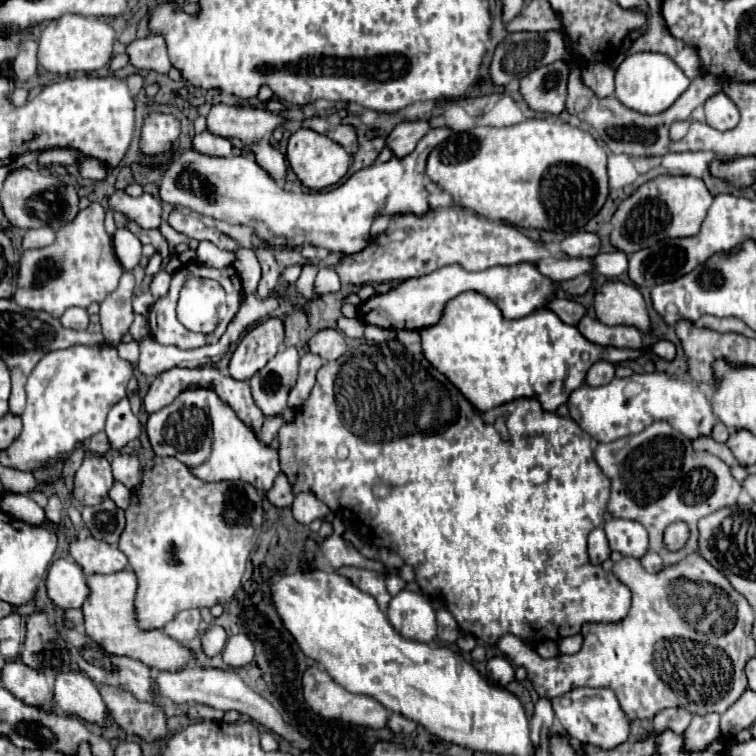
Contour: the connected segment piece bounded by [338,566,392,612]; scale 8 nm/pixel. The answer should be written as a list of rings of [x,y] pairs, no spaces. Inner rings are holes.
[[[342,566],[338,572],[344,574],[362,592],[374,596],[378,606],[380,606],[380,610],[386,612],[388,602],[390,602],[392,596],[388,594],[388,590],[384,586],[384,576],[382,574],[372,572],[372,570],[364,570],[364,568],[352,568],[352,566]]]

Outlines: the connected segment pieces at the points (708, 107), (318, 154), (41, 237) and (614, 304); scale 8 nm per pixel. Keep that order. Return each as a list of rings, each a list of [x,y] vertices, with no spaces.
[[[724,92],[712,96],[704,104],[704,110],[706,110],[707,124],[717,130],[725,131],[732,129],[738,124],[740,119],[736,104]]]
[[[306,128],[296,130],[288,138],[286,160],[288,160],[290,168],[294,170],[294,174],[298,176],[298,180],[310,190],[324,190],[328,186],[334,186],[336,182],[340,182],[346,176],[346,172],[350,168],[350,154],[338,142],[334,142],[328,136],[318,134],[314,130],[306,130]]]
[[[44,226],[44,228],[30,228],[30,230],[26,230],[26,234],[22,238],[22,246],[24,246],[24,250],[40,248],[40,246],[52,244],[54,238],[56,238],[56,234],[48,226]]]
[[[606,280],[594,290],[594,310],[598,320],[608,326],[628,324],[642,332],[648,332],[650,328],[650,316],[642,294],[620,280]]]

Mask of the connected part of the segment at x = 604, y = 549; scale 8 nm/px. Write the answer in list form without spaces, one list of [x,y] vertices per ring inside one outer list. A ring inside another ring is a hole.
[[[594,528],[588,536],[588,554],[594,564],[602,564],[606,558],[610,558],[610,546],[608,538],[602,528]]]

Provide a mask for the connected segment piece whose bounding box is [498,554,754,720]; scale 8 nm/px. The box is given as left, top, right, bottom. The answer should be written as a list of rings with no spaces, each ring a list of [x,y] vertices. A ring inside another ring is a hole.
[[[688,554],[686,558],[682,558],[678,564],[672,564],[672,566],[664,566],[660,572],[646,572],[640,564],[640,560],[636,558],[622,558],[620,562],[614,564],[612,568],[614,576],[624,582],[630,590],[632,590],[632,608],[628,612],[628,616],[618,622],[618,624],[586,624],[582,628],[582,636],[584,636],[584,644],[582,644],[582,650],[574,656],[556,656],[556,658],[540,658],[534,648],[526,646],[520,638],[512,636],[512,634],[506,634],[504,638],[500,638],[498,642],[498,648],[500,652],[516,666],[524,666],[526,668],[526,676],[528,680],[534,684],[536,692],[542,696],[542,698],[554,698],[554,696],[560,696],[560,694],[566,694],[570,692],[572,688],[580,688],[580,686],[590,686],[590,688],[610,688],[614,690],[614,694],[618,696],[618,702],[624,710],[624,714],[630,718],[630,720],[642,720],[642,718],[652,718],[656,712],[664,710],[664,708],[672,708],[672,706],[678,706],[678,708],[686,708],[688,712],[692,714],[710,714],[710,712],[716,712],[716,714],[722,714],[728,706],[732,706],[740,694],[748,688],[746,684],[746,674],[744,674],[744,666],[748,662],[748,658],[754,656],[754,642],[752,642],[752,636],[750,636],[750,628],[752,628],[752,618],[754,618],[754,612],[750,608],[750,604],[746,602],[746,598],[742,594],[738,594],[736,590],[732,590],[732,584],[724,578],[724,574],[720,574],[720,570],[716,570],[714,566],[710,566],[708,562],[704,562],[704,558],[700,558],[700,554]]]

